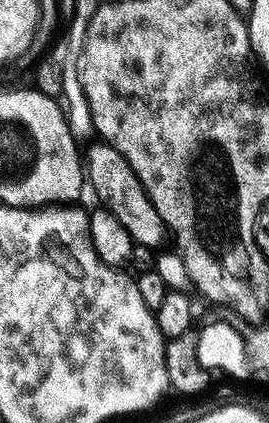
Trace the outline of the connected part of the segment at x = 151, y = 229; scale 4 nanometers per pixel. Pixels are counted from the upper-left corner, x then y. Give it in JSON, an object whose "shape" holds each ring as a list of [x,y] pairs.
{"shape":[[[99,144],[86,153],[86,177],[90,182],[90,189],[100,196],[101,206],[118,215],[118,221],[130,231],[135,244],[145,245],[154,251],[159,250],[163,246],[160,244],[164,241],[164,235],[166,236],[162,215],[158,215],[154,203],[148,197],[148,192],[142,187],[138,175],[134,175],[124,156],[112,145]]]}

